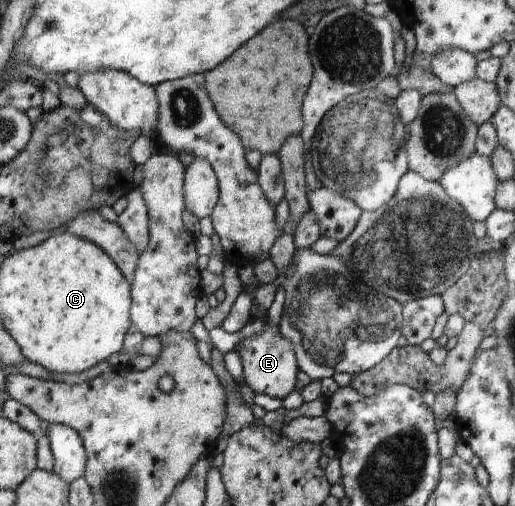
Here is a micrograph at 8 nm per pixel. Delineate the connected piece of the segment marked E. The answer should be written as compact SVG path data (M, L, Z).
M267 320L263 332L241 340L238 347L239 356L243 361L244 384L248 385L250 390L279 398L281 401L293 392L300 368L296 360L295 348L280 334L278 326L274 326Z

